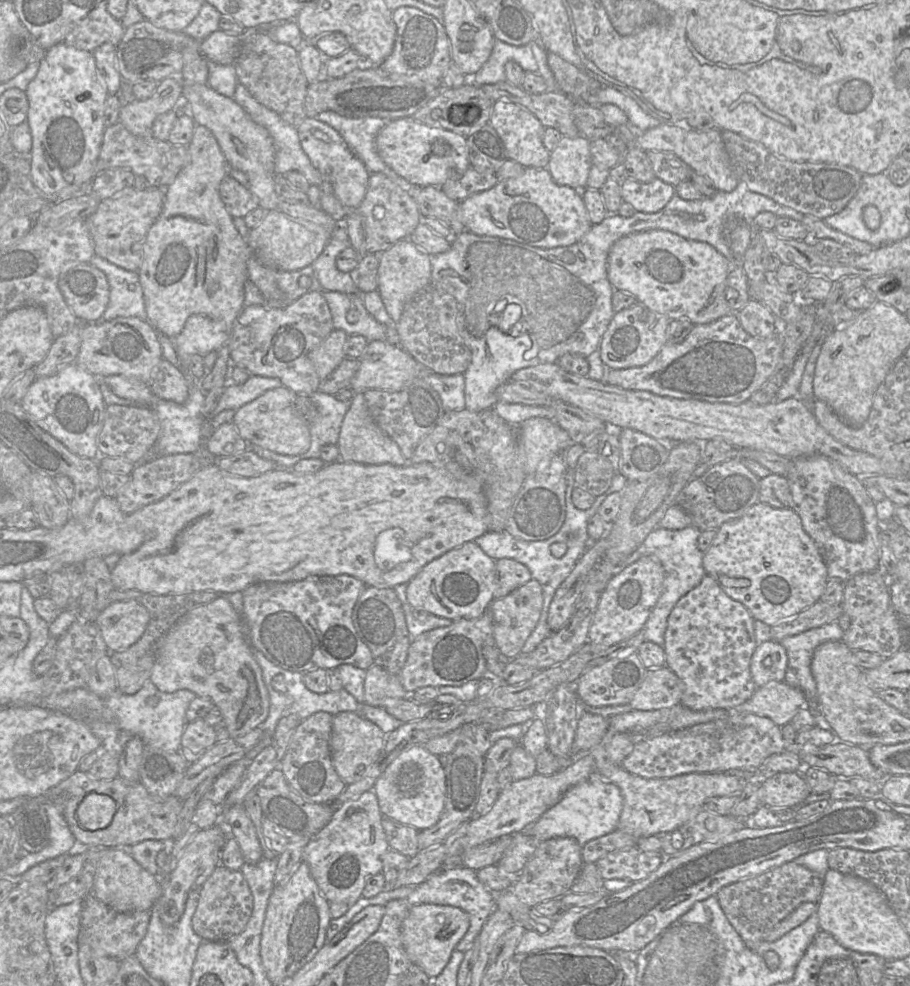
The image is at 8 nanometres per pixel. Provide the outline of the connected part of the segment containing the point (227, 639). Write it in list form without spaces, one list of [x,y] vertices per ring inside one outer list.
[[[222,595],[188,611],[157,642],[149,680],[161,692],[187,689],[210,699],[220,709],[224,728],[232,738],[260,727],[269,713],[269,694],[261,669],[243,634],[239,615]]]

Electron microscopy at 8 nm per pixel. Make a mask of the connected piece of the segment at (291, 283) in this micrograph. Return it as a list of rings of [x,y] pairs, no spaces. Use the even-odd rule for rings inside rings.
[[[255,256],[247,262],[248,281],[261,292],[266,301],[284,302],[288,306],[306,294],[308,288],[299,285],[301,276],[310,278],[312,291],[320,290],[311,266],[296,271],[279,271],[263,265]]]

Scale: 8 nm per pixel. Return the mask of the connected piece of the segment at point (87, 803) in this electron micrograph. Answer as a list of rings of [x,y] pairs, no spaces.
[[[90,793],[77,809],[77,819],[81,826],[90,831],[107,828],[117,811],[116,801],[104,794]]]

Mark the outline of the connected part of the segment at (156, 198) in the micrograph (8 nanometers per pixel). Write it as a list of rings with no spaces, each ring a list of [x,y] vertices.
[[[164,188],[124,189],[112,198],[100,201],[96,211],[86,218],[95,243],[95,256],[128,271],[138,272],[142,263],[143,242],[150,227],[160,215],[165,197]]]

